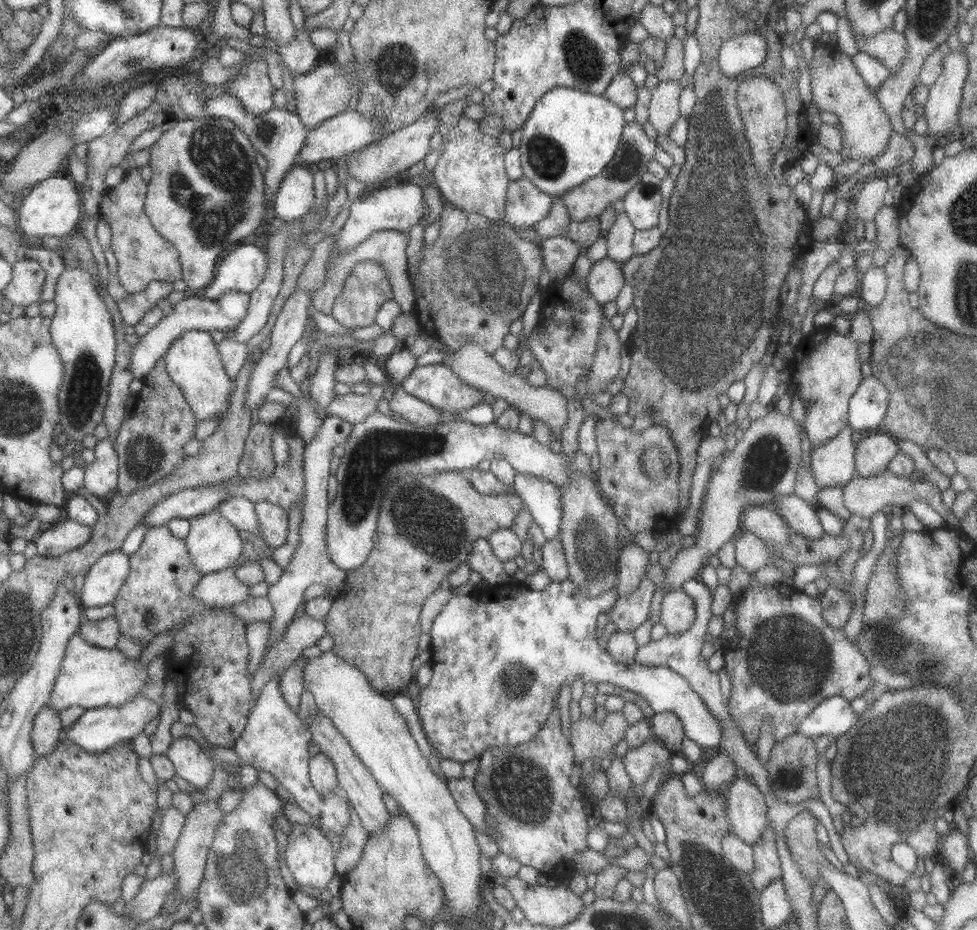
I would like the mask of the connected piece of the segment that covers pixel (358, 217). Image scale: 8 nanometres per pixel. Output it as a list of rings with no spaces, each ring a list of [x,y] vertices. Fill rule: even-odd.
[[[418,184],[397,185],[379,191],[368,193],[358,199],[351,207],[351,214],[339,234],[339,246],[337,246],[336,257],[340,258],[346,250],[351,250],[364,241],[367,241],[374,233],[381,230],[397,230],[409,234],[410,230],[418,224],[423,224],[425,219],[424,210],[428,208],[426,202],[425,188]]]

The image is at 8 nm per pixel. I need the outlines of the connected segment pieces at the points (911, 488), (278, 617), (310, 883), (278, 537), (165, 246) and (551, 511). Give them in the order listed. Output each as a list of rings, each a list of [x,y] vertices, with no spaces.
[[[885,472],[870,478],[853,478],[843,487],[844,504],[850,515],[871,518],[875,513],[881,512],[886,506],[895,506],[896,511],[907,510],[914,501],[924,501],[945,520],[945,527],[960,530],[960,520],[957,520],[942,502],[941,491],[930,482],[918,482],[908,478],[897,477],[896,474]]]
[[[326,415],[324,426],[319,430],[318,436],[312,444],[307,444],[306,460],[306,502],[304,502],[303,524],[301,527],[301,541],[297,551],[294,553],[292,564],[285,568],[281,579],[271,586],[269,595],[274,606],[274,618],[270,623],[271,633],[266,642],[268,646],[275,646],[286,636],[289,624],[294,622],[298,616],[296,612],[306,602],[306,590],[314,584],[321,584],[328,590],[332,587],[344,588],[347,585],[349,572],[340,568],[331,557],[330,545],[328,545],[328,528],[330,507],[332,502],[328,498],[328,482],[332,476],[332,458],[334,448],[344,444],[353,433],[351,422],[340,417]]]
[[[294,824],[285,858],[295,880],[302,887],[324,890],[337,876],[334,844],[320,828]]]
[[[258,502],[256,504],[262,537],[270,547],[284,546],[290,534],[290,512],[277,503]]]
[[[142,168],[128,169],[124,180],[107,192],[101,204],[102,216],[111,225],[112,248],[116,258],[119,260],[118,275],[125,284],[127,291],[131,294],[144,292],[154,281],[160,280],[173,283],[185,278],[184,267],[177,246],[174,246],[174,243],[158,232],[157,227],[154,226],[153,219],[150,218],[146,210],[148,196],[149,182],[143,177]]]
[[[524,474],[515,475],[512,487],[527,508],[533,523],[542,530],[546,541],[558,538],[562,520],[560,490],[551,482],[538,480],[534,476],[524,476]]]

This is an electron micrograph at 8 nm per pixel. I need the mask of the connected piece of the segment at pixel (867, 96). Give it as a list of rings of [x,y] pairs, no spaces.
[[[824,43],[817,45],[814,58],[808,66],[810,75],[809,93],[812,97],[812,106],[820,112],[835,114],[840,120],[844,132],[841,144],[843,158],[859,160],[861,163],[870,163],[880,156],[888,146],[893,129],[886,112],[880,107],[874,91],[864,82],[858,74],[851,58],[841,52],[837,45]]]

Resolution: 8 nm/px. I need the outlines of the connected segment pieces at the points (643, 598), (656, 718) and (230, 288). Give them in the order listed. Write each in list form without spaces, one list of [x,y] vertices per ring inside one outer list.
[[[644,574],[640,586],[630,596],[619,598],[608,618],[608,621],[614,622],[615,632],[633,633],[647,620],[655,591],[654,583]]]
[[[673,712],[654,713],[649,719],[651,732],[656,741],[673,753],[682,753],[684,729],[680,719]]]
[[[256,244],[240,245],[219,266],[214,282],[203,294],[214,300],[238,291],[251,295],[269,273],[270,260],[266,253]]]

